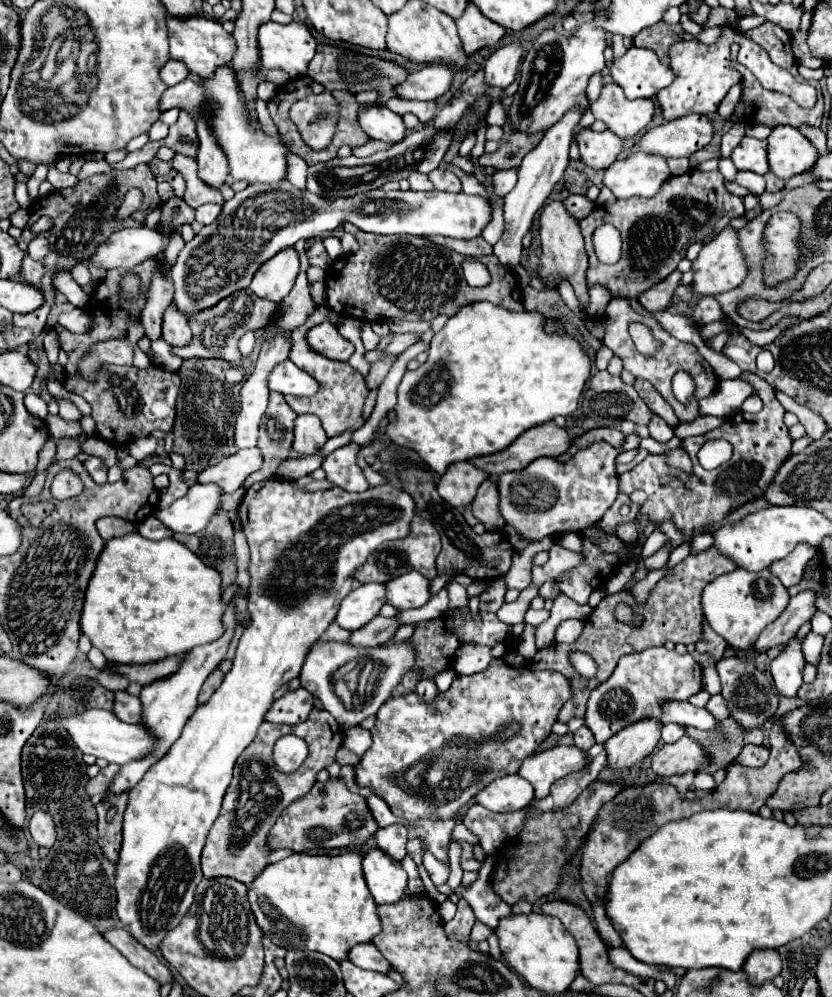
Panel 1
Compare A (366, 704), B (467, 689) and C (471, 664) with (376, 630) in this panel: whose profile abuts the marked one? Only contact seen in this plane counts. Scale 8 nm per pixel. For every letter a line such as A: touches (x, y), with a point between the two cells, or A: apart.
A: touches (366, 647)
B: apart
C: apart

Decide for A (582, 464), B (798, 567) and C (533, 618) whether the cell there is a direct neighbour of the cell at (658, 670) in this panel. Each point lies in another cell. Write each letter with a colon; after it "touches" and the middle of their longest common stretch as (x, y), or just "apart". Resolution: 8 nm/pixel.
A: apart
B: apart
C: apart

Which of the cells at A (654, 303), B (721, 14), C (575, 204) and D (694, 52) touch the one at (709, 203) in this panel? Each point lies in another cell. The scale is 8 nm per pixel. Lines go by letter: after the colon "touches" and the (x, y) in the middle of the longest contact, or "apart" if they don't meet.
A: touches (657, 283)
B: apart
C: touches (588, 214)
D: apart

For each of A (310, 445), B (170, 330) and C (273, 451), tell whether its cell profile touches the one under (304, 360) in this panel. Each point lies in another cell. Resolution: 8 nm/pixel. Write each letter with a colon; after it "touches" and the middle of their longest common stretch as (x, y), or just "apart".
A: touches (317, 419)
B: apart
C: touches (290, 406)

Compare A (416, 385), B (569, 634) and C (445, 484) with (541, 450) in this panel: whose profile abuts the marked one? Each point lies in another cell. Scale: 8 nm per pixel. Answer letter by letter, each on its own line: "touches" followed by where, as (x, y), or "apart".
A: touches (513, 441)
B: apart
C: touches (481, 468)

